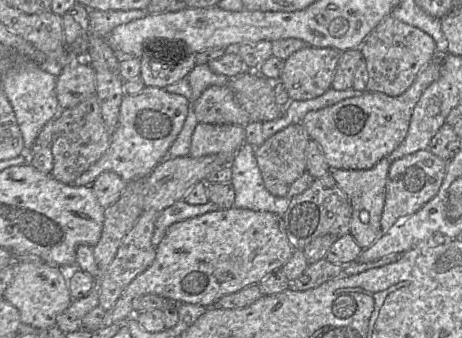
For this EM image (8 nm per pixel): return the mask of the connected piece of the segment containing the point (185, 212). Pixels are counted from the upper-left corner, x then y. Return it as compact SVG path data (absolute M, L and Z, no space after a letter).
M183 199L176 201L159 213L151 240L153 246L158 246L172 224L218 209L220 208L211 201L199 205L188 204Z

